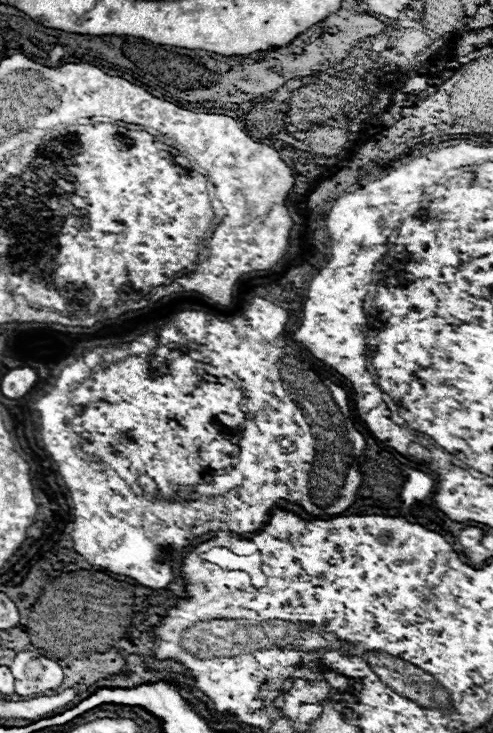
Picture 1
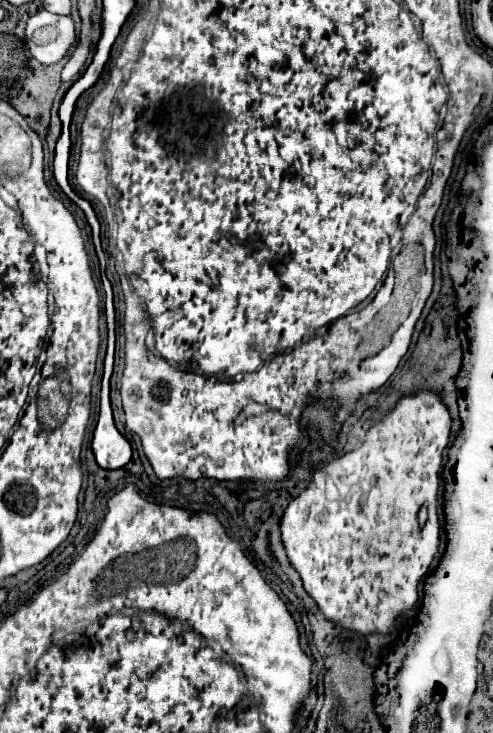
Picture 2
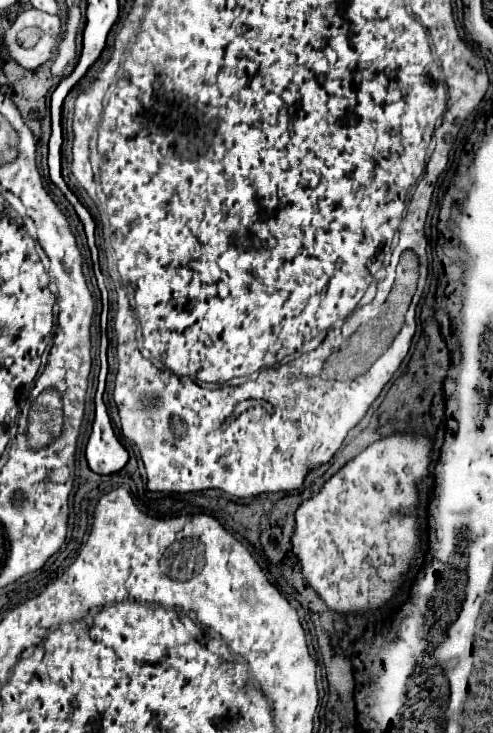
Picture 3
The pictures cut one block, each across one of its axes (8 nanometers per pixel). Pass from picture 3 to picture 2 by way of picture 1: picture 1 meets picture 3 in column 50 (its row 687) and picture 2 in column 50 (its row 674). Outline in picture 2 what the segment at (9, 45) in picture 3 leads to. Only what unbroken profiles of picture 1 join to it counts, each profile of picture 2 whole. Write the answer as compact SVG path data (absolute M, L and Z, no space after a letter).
M38 10L28 18L22 42L30 58L38 60L44 66L54 64L60 62L74 46L76 28L70 16Z

